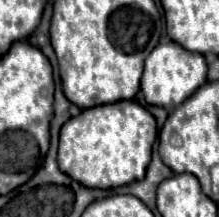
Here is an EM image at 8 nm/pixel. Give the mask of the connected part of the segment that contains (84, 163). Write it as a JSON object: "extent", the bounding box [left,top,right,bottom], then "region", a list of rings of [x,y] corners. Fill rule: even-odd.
{"extent":[59,100,157,188],"region":[[[121,100],[83,110],[61,128],[59,168],[87,188],[119,188],[143,180],[157,138],[155,118],[135,100]]]}

